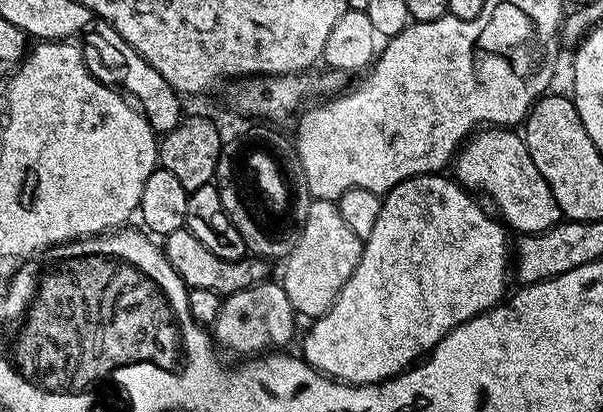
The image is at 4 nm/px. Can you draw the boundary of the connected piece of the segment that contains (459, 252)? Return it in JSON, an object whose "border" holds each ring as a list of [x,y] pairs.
{"border":[[[434,174],[431,176],[412,176],[396,184],[391,191],[384,193],[379,210],[379,219],[371,234],[363,242],[361,250],[361,261],[355,266],[355,274],[343,286],[339,298],[332,304],[328,312],[316,317],[305,336],[305,352],[303,358],[316,372],[322,372],[333,380],[340,380],[342,384],[380,384],[383,380],[390,380],[392,376],[400,376],[414,362],[420,361],[433,351],[439,341],[448,334],[455,326],[465,324],[471,318],[497,307],[506,299],[505,287],[511,280],[511,272],[505,267],[511,264],[511,244],[505,241],[506,229],[500,219],[488,216],[480,208],[478,197],[474,193],[464,189],[457,183],[456,179],[445,174]]]}

